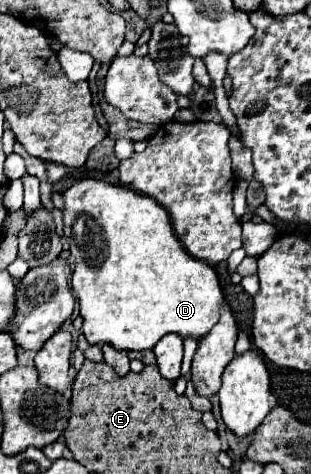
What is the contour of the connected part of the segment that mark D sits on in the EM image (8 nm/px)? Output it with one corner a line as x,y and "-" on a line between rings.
81,178
77,182
73,182
71,188
67,188
63,194
63,238
69,242
69,252
75,256
75,270
73,270
73,278
71,278
71,288
75,290
77,298
79,298
79,306
81,306
81,316
83,316
83,334
87,338
89,344
111,344
117,350
151,350
161,336
169,334
169,332
177,332
185,336
195,336
201,338
203,334
207,334
219,320
219,308
223,304
223,292
217,280
215,270
193,258
191,254
187,254
179,240
175,238
169,214
165,212
163,206
159,206
153,198
139,194
127,186
113,186
109,182
103,180
95,180
95,178

